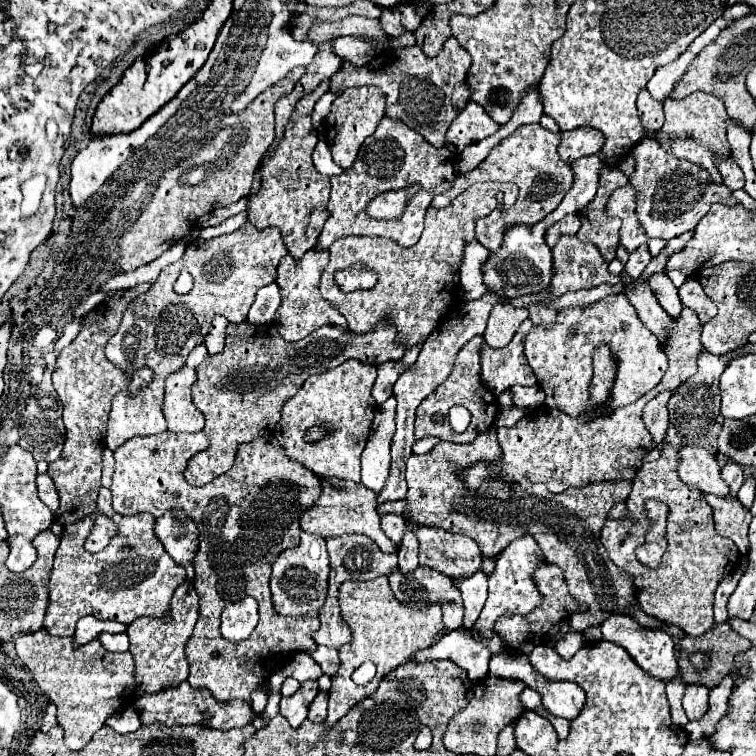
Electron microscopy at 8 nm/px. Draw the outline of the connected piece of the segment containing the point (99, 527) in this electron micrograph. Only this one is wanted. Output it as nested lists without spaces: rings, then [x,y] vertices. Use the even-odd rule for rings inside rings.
[[[98,517],[96,525],[92,527],[92,531],[90,531],[90,535],[88,535],[86,543],[84,543],[86,551],[90,551],[90,553],[102,551],[108,545],[108,541],[112,539],[114,533],[116,533],[116,525],[106,517]]]

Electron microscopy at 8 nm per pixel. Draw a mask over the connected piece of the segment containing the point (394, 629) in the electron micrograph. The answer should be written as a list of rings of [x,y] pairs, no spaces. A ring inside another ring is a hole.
[[[388,577],[370,579],[366,583],[344,583],[340,587],[340,607],[344,621],[352,629],[352,641],[340,647],[340,671],[332,677],[332,687],[328,691],[330,703],[328,703],[328,717],[326,725],[332,725],[338,721],[338,717],[344,717],[352,705],[362,701],[364,697],[372,695],[378,689],[380,679],[396,669],[400,663],[408,661],[408,657],[424,647],[432,645],[432,637],[442,629],[442,611],[438,605],[426,609],[426,611],[414,611],[406,605],[398,603]],[[364,661],[372,661],[378,671],[376,677],[368,685],[356,685],[350,675],[356,667],[360,667]]]

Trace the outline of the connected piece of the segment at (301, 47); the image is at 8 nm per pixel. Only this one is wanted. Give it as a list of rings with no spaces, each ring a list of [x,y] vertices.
[[[278,15],[276,23],[272,23],[268,27],[268,43],[266,43],[266,49],[264,49],[264,53],[262,53],[262,57],[258,61],[256,73],[254,73],[250,85],[246,87],[246,91],[232,103],[232,113],[238,113],[238,111],[246,109],[246,105],[250,101],[254,101],[266,87],[282,81],[282,77],[286,77],[288,69],[294,69],[294,67],[300,67],[300,65],[310,65],[310,61],[314,59],[314,55],[316,55],[318,49],[320,49],[320,45],[314,45],[312,41],[304,41],[304,43],[294,41],[292,35],[290,35],[290,31],[288,31],[288,23],[284,23],[284,15]]]

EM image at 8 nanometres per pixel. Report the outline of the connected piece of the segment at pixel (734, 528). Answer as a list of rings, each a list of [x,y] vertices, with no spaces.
[[[702,493],[706,503],[712,507],[716,533],[722,537],[728,537],[736,543],[740,553],[748,551],[748,525],[750,525],[750,511],[740,505],[736,497],[714,497],[710,493]]]

